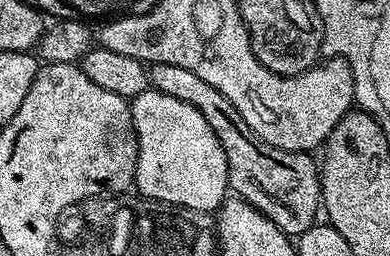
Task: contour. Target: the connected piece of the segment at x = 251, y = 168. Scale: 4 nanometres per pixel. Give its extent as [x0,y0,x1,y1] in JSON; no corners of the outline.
[149,64,322,236]

